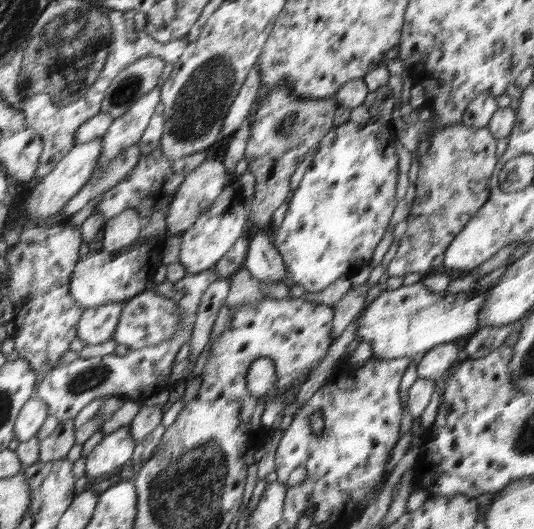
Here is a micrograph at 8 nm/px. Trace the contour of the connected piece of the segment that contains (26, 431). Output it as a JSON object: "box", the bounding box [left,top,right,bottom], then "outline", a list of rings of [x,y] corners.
{"box":[16,395,50,442],"outline":[[[35,395],[26,403],[18,417],[16,438],[21,442],[26,442],[37,437],[50,416],[50,403],[41,399],[39,395]]]}

